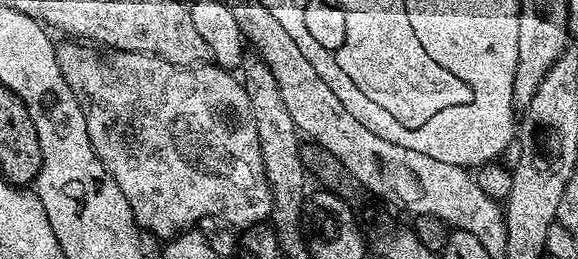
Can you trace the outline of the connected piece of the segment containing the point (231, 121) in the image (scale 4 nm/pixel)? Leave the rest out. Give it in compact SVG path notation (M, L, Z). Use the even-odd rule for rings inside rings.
M84 42L68 43L72 44L61 43L56 50L62 78L66 78L84 107L94 154L118 182L118 190L126 194L126 202L130 202L130 210L145 233L153 232L167 242L207 219L243 230L271 217L272 188L264 173L258 126L254 126L243 83L237 77L235 80L229 69L217 68L212 62L183 68L150 54L101 50Z

